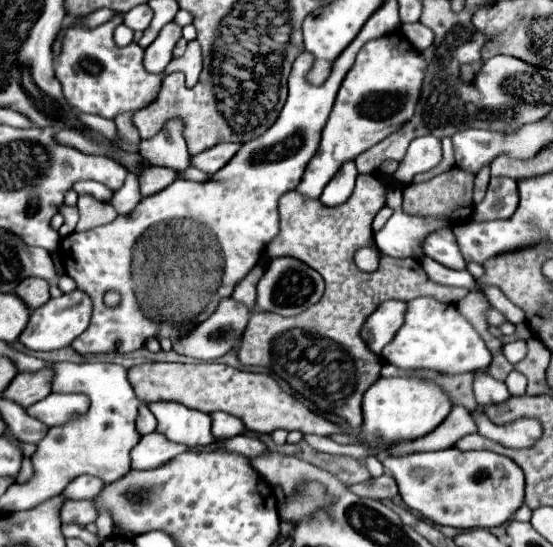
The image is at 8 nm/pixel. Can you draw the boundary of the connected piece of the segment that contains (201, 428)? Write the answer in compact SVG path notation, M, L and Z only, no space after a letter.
M150 402L148 408L158 420L156 432L164 434L170 442L186 446L206 446L214 442L210 414L186 408L178 402Z

